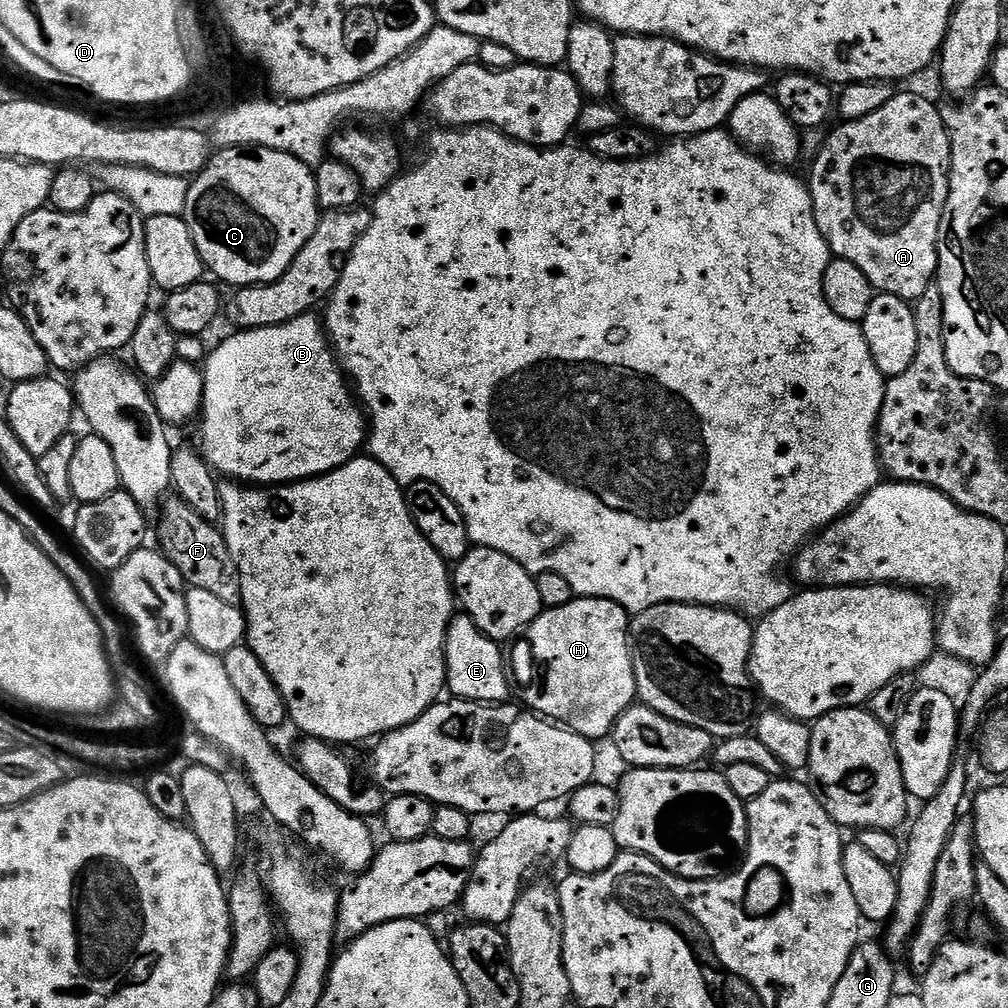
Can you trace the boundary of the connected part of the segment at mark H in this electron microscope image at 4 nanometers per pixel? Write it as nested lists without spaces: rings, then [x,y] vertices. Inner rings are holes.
[[[573,598],[566,606],[557,608],[544,608],[535,622],[529,624],[526,629],[528,644],[532,647],[532,656],[536,659],[536,681],[528,688],[527,707],[531,711],[555,722],[557,725],[569,728],[572,732],[582,734],[587,740],[600,742],[600,739],[611,737],[612,729],[616,727],[618,718],[628,708],[633,707],[637,699],[636,694],[636,675],[632,665],[632,649],[630,647],[630,616],[624,611],[622,606],[618,606],[609,600],[590,600],[587,598]]]

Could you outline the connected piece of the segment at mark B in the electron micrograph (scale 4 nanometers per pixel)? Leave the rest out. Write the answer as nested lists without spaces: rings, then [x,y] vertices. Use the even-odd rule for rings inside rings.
[[[309,314],[278,326],[233,331],[233,336],[207,353],[202,364],[204,400],[198,415],[198,448],[221,477],[248,486],[279,486],[333,472],[361,455],[369,421],[335,358],[323,323],[314,317]]]

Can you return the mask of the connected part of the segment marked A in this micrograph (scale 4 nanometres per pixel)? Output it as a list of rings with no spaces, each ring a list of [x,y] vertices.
[[[902,91],[895,94],[880,109],[874,110],[872,114],[866,114],[857,120],[845,120],[828,136],[828,141],[820,148],[816,161],[812,164],[812,180],[810,179],[810,191],[812,194],[812,209],[814,218],[818,222],[818,230],[822,238],[826,238],[828,249],[832,251],[833,257],[837,260],[854,262],[866,278],[870,278],[873,289],[877,293],[885,292],[891,296],[897,296],[909,302],[915,302],[926,294],[926,290],[933,284],[938,270],[938,234],[944,207],[948,201],[948,173],[952,166],[952,138],[948,127],[937,105],[932,105],[924,96],[915,96],[912,92]]]

